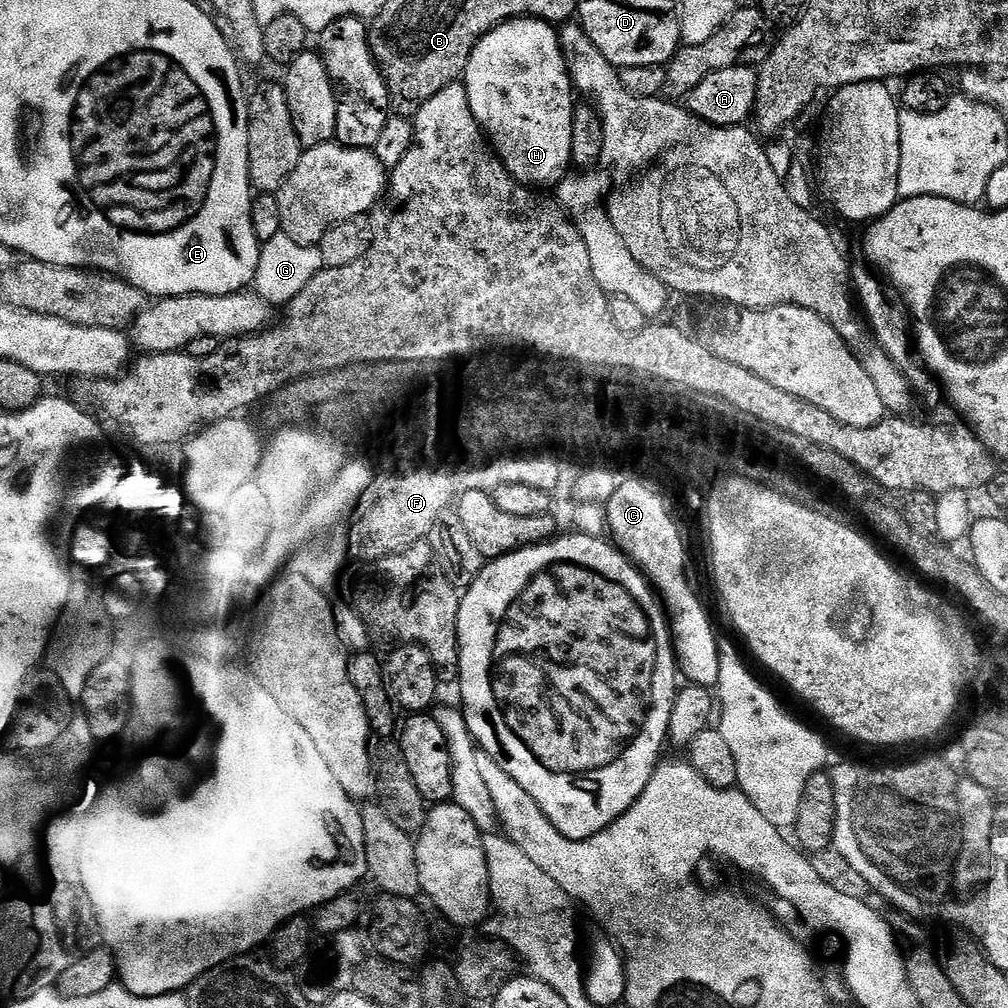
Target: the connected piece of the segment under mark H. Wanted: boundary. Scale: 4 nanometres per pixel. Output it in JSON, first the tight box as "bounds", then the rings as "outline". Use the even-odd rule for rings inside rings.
{"bounds":[462,18,578,190],"outline":[[[535,18],[504,21],[504,23],[499,24],[493,32],[487,32],[486,35],[480,39],[478,46],[472,51],[472,57],[468,63],[468,69],[464,71],[462,83],[468,90],[468,101],[470,102],[470,110],[474,114],[474,118],[480,123],[480,128],[484,131],[492,151],[499,156],[500,161],[506,166],[509,174],[513,176],[519,184],[523,184],[525,188],[531,188],[533,190],[544,190],[547,184],[552,184],[551,186],[559,185],[572,164],[572,118],[576,115],[578,104],[577,101],[572,101],[572,96],[574,97],[572,79],[570,78],[568,67],[564,61],[564,54],[560,49],[560,37],[557,29],[549,24],[547,20],[538,20]]]}

